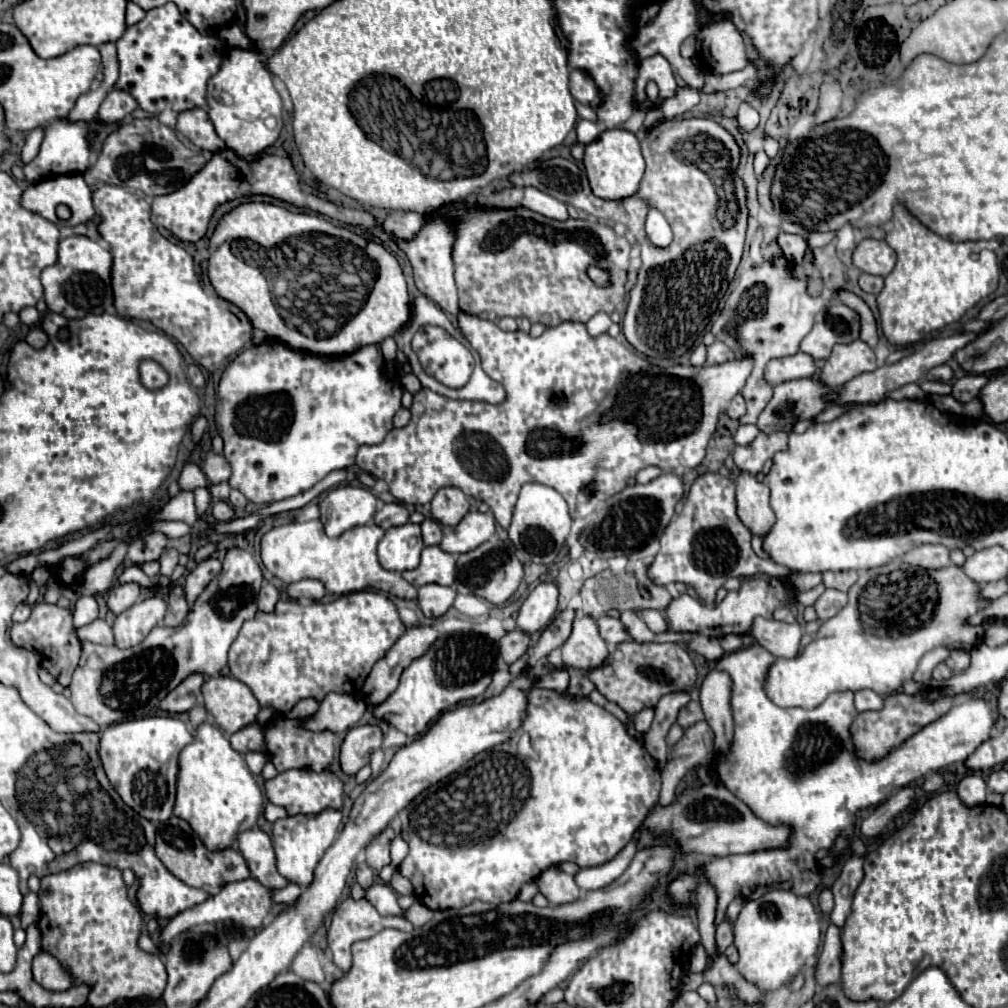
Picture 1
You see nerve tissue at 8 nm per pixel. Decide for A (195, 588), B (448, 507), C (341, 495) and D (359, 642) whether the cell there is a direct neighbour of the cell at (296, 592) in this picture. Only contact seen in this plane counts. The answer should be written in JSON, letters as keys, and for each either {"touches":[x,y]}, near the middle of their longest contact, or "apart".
{"A":"apart","B":"apart","C":"apart","D":{"touches":[293,599]}}

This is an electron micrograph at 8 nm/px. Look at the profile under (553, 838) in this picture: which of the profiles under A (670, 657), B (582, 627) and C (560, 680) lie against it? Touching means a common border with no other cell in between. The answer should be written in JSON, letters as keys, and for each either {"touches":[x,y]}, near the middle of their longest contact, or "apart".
{"A":{"touches":[590,680]},"B":{"touches":[577,671]},"C":{"touches":[557,690]}}

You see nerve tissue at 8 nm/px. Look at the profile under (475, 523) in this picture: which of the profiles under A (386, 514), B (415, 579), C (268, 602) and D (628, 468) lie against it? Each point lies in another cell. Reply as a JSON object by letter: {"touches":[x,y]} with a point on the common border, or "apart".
{"A":"apart","B":{"touches":[447,552]},"C":"apart","D":{"touches":[494,519]}}

